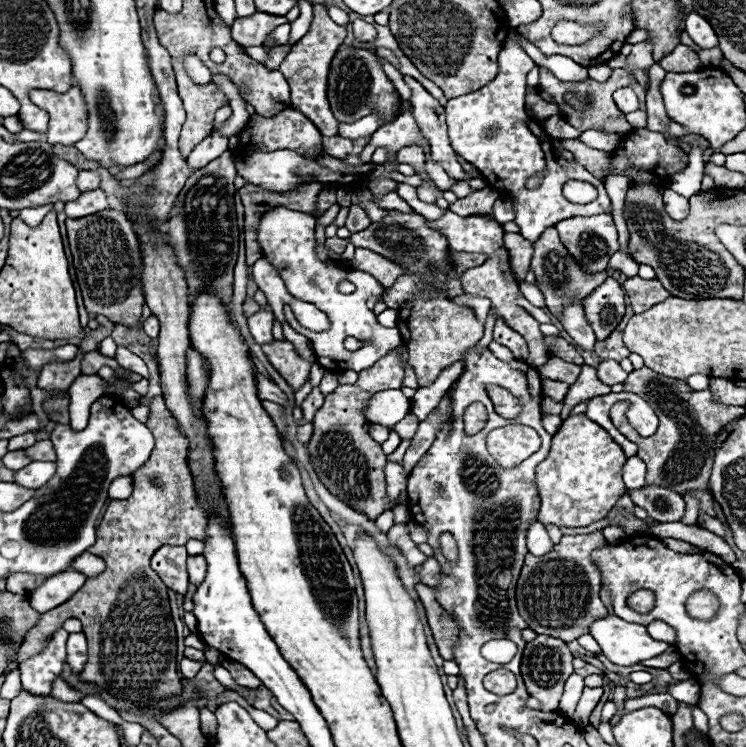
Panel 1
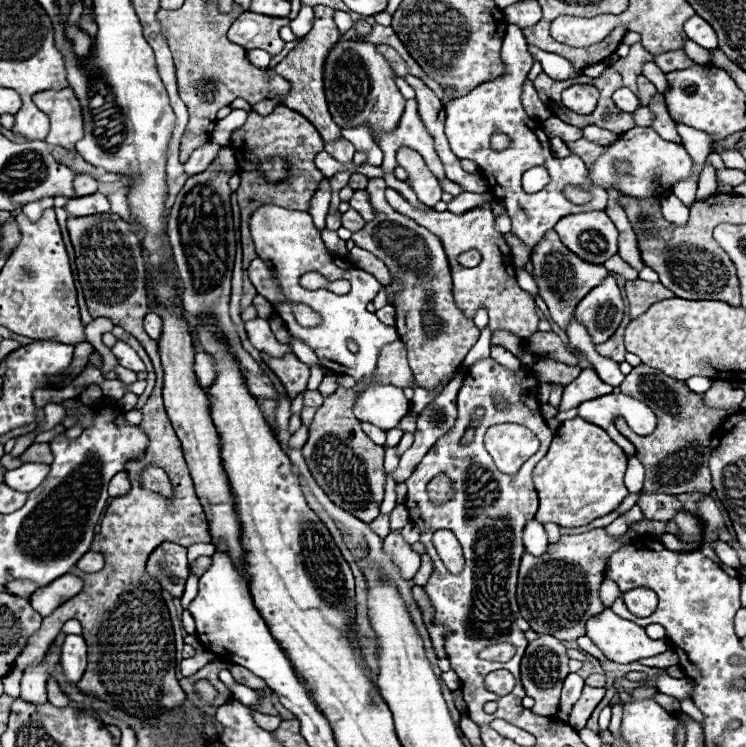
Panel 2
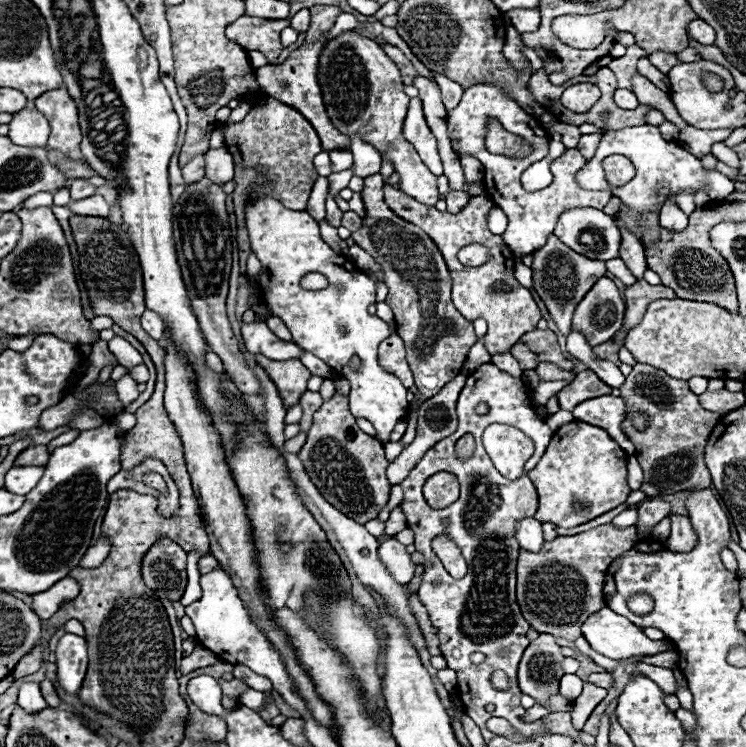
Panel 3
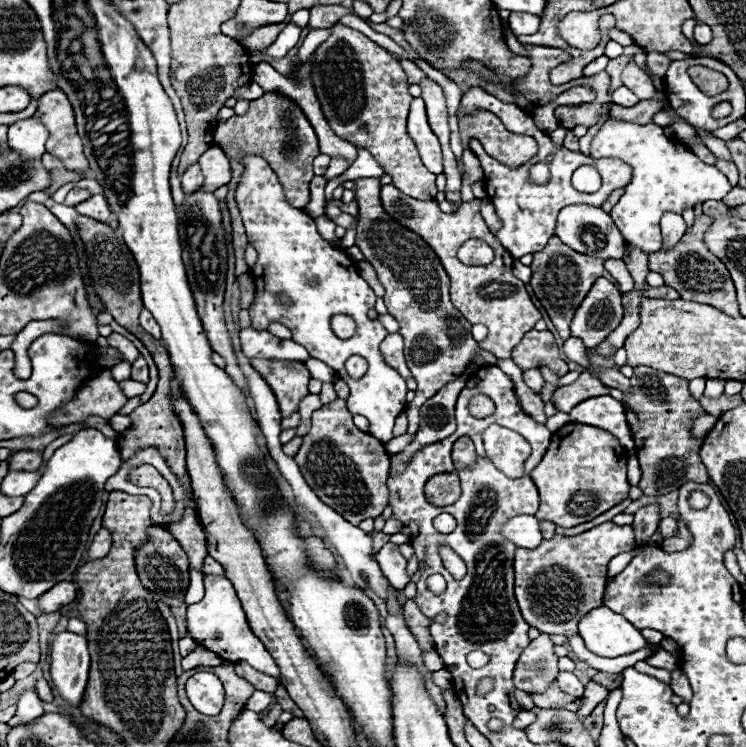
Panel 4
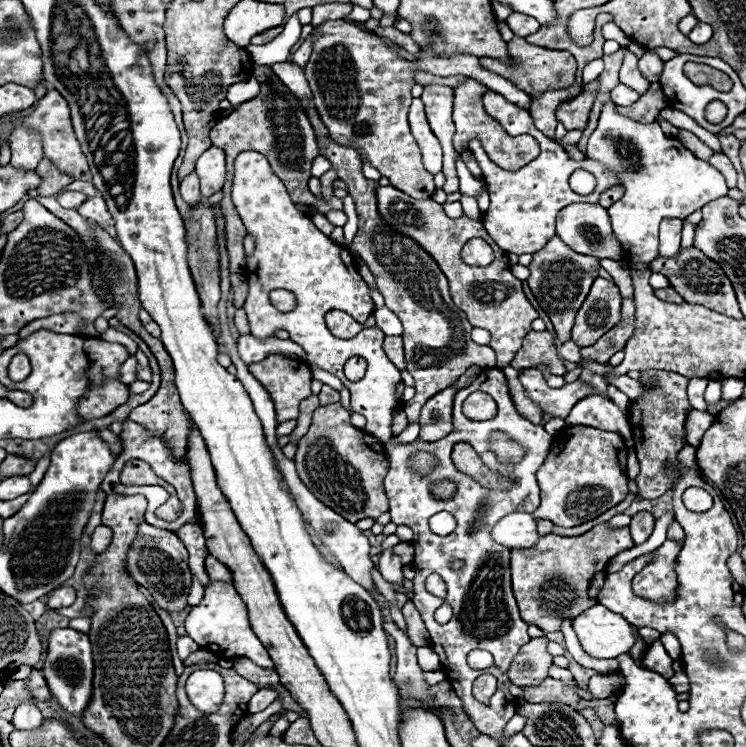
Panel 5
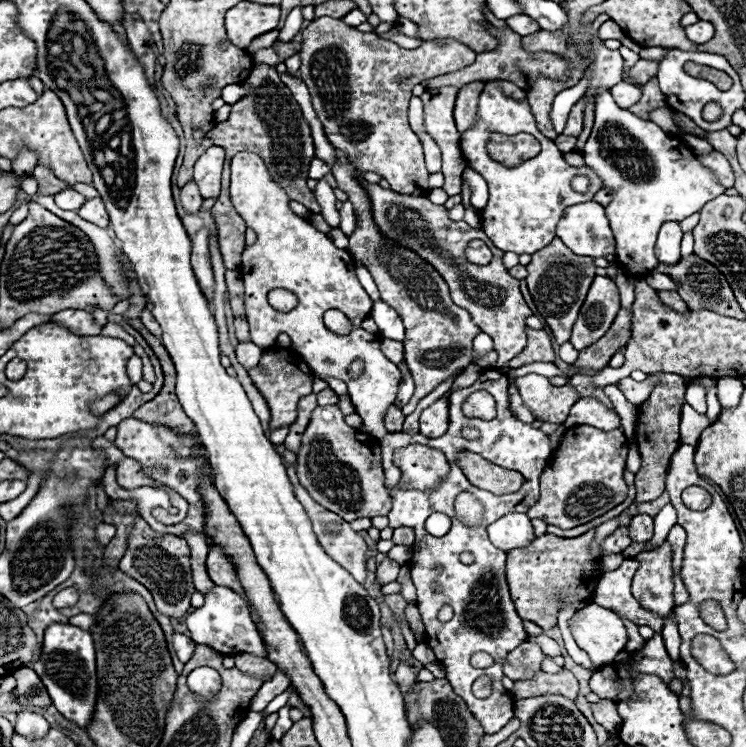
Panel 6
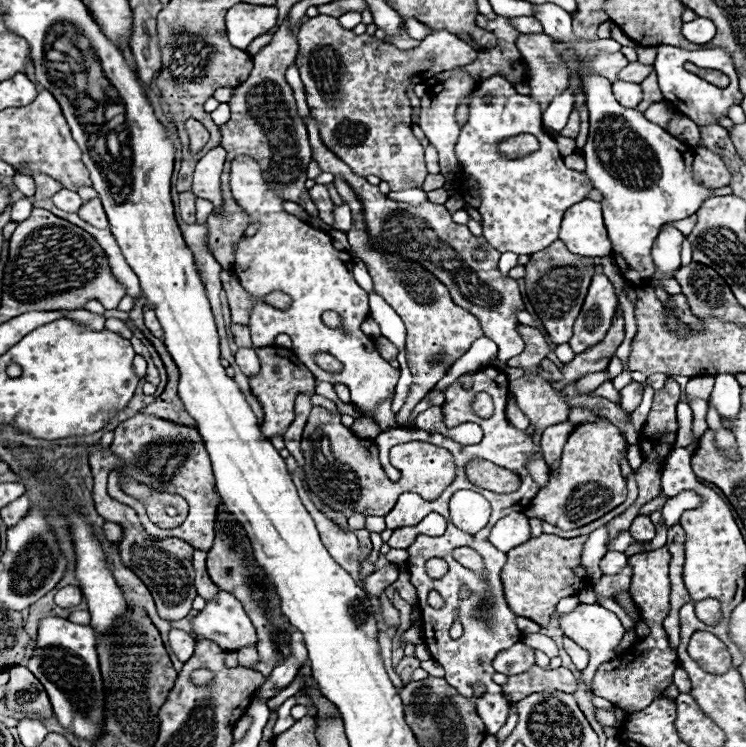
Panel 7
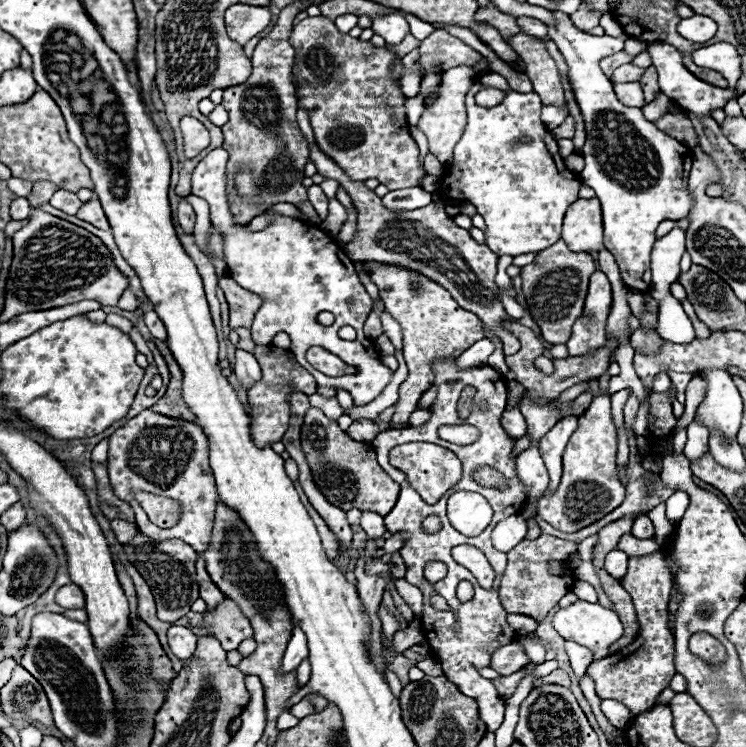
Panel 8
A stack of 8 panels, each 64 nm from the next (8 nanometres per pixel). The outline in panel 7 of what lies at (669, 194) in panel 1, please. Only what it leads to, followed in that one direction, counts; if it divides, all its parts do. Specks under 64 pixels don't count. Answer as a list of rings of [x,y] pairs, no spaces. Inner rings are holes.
[[[668,228],[658,234],[654,248],[652,248],[652,260],[654,260],[656,274],[674,278],[674,272],[680,268],[680,248],[682,248],[684,238],[686,236],[676,228]]]

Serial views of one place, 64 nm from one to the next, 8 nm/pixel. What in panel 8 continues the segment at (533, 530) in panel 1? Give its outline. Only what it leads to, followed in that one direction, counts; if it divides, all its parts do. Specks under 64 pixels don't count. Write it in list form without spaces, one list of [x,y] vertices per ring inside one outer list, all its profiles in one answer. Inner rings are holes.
[[[514,514],[496,524],[492,530],[492,544],[500,552],[510,552],[516,544],[520,544],[526,536],[526,518]]]

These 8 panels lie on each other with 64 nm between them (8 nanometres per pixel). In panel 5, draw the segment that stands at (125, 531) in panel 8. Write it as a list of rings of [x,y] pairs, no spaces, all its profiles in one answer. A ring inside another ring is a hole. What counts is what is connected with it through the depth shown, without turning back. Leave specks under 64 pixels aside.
[[[100,524],[100,526],[94,530],[94,534],[92,534],[92,550],[94,550],[96,554],[100,554],[104,548],[108,548],[110,540],[112,540],[112,530],[110,530],[108,526],[102,526],[102,524]]]

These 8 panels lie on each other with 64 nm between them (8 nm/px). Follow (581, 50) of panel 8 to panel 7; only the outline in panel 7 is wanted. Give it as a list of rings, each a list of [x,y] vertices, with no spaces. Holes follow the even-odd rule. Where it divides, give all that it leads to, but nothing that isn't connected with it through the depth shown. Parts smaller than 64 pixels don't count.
[[[534,4],[536,18],[544,26],[544,34],[552,36],[556,42],[568,48],[568,54],[576,58],[580,64],[578,78],[580,88],[586,98],[590,134],[588,142],[582,148],[582,156],[586,158],[584,174],[590,178],[592,186],[602,194],[602,212],[606,230],[612,236],[612,256],[622,270],[626,282],[634,286],[644,286],[646,280],[654,274],[652,264],[652,242],[658,236],[658,230],[666,222],[688,218],[700,208],[702,200],[710,196],[712,188],[702,188],[692,180],[690,146],[682,144],[658,124],[648,122],[638,110],[624,108],[612,94],[610,82],[594,72],[586,70],[586,64],[598,56],[598,52],[618,52],[622,44],[612,38],[584,40],[576,38],[572,32],[572,18],[556,4]],[[630,236],[630,238],[628,238]],[[642,236],[642,238],[634,238]]]

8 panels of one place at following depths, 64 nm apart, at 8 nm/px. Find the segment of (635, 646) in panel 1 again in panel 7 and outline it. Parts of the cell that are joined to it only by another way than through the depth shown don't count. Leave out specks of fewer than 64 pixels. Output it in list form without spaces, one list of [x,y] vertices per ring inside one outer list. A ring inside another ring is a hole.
[[[578,604],[572,612],[558,616],[558,622],[560,622],[560,630],[564,632],[564,636],[572,638],[578,646],[582,646],[584,650],[590,652],[590,664],[586,666],[586,670],[582,670],[582,682],[586,684],[588,694],[592,694],[590,692],[592,690],[592,676],[594,676],[596,668],[602,662],[606,662],[606,660],[616,656],[614,648],[620,644],[620,640],[622,640],[626,630],[624,630],[622,622],[618,620],[618,616],[614,612],[602,608],[600,604]]]

